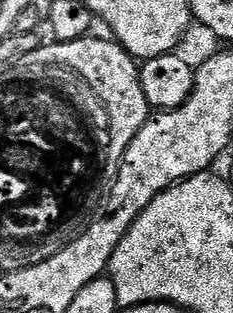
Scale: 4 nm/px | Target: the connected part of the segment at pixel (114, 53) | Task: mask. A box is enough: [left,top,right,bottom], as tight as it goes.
[17,35,150,163]

